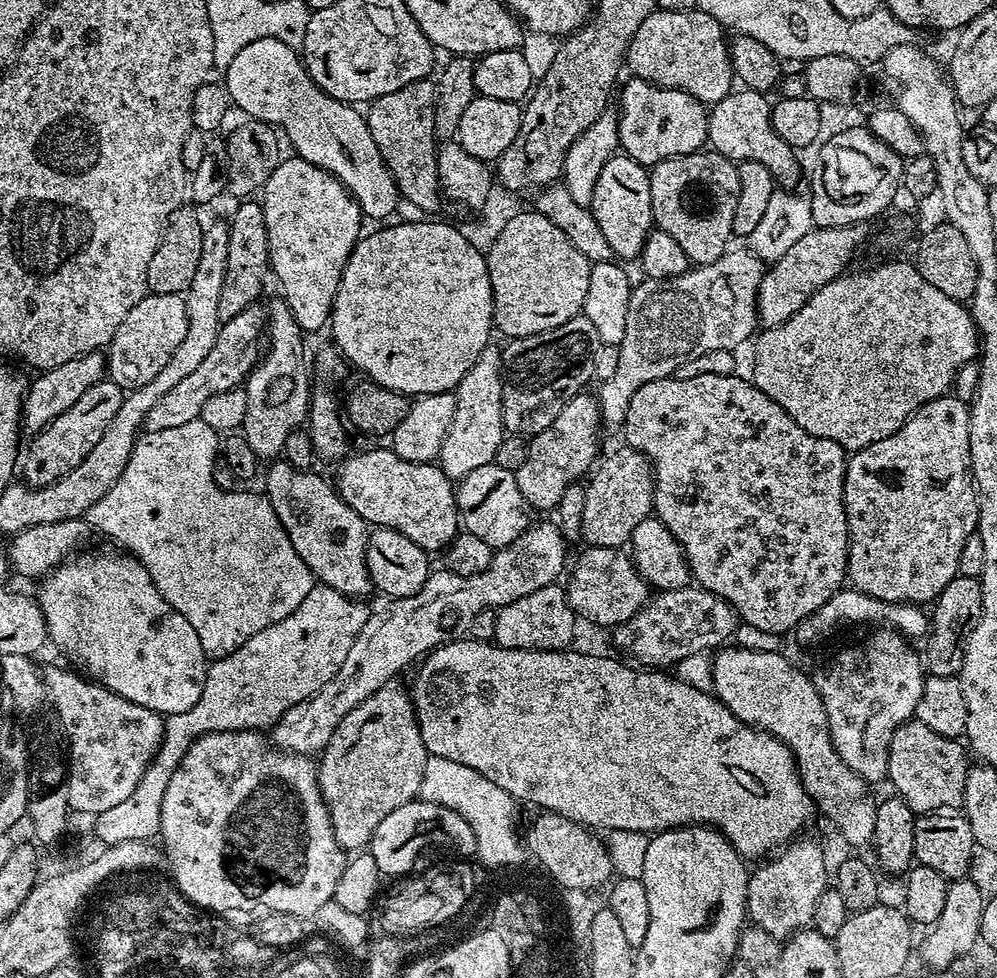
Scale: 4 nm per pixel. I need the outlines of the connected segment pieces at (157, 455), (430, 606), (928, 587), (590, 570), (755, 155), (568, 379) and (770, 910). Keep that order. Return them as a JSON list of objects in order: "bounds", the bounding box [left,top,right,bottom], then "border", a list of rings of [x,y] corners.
[{"bounds":[86,419,314,661],"border":[[[202,419],[186,422],[186,426],[174,426],[174,430],[144,432],[132,448],[130,462],[126,462],[126,470],[122,470],[122,478],[118,478],[118,482],[114,482],[110,491],[86,514],[89,529],[96,531],[97,528],[102,535],[109,536],[116,544],[121,544],[121,549],[127,550],[141,564],[144,564],[150,578],[153,579],[154,586],[161,592],[166,603],[169,603],[174,610],[182,614],[183,618],[186,618],[187,622],[190,622],[191,626],[194,626],[194,631],[202,644],[202,650],[209,661],[221,660],[223,656],[229,656],[234,650],[238,650],[238,646],[254,638],[258,630],[266,630],[266,626],[274,622],[282,622],[286,614],[294,614],[294,610],[302,606],[302,598],[310,594],[314,583],[311,570],[296,553],[278,514],[274,514],[274,506],[270,506],[267,495],[259,491],[258,493],[240,492],[241,490],[224,491],[215,484],[217,455],[218,434],[210,426],[206,426],[206,422]]]},{"bounds":[271,523,568,752],"border":[[[533,523],[517,540],[510,542],[510,546],[499,549],[482,574],[463,576],[447,570],[429,571],[422,590],[412,596],[392,600],[389,608],[377,616],[376,613],[369,615],[358,638],[354,638],[354,646],[350,646],[350,654],[346,654],[346,662],[342,662],[338,674],[334,674],[334,678],[326,682],[318,694],[302,704],[290,706],[290,710],[282,714],[280,721],[271,729],[272,743],[286,752],[323,752],[334,730],[338,730],[338,722],[342,722],[354,706],[366,702],[366,698],[370,698],[370,694],[386,682],[397,679],[407,664],[415,665],[433,648],[445,643],[444,619],[448,612],[466,626],[474,614],[482,614],[482,610],[495,610],[510,602],[518,602],[518,598],[526,598],[526,594],[542,590],[542,586],[557,583],[561,579],[559,576],[563,577],[566,572],[564,559],[568,556],[567,550],[559,523]]]},{"bounds":[844,394,980,606],"border":[[[954,394],[943,396],[934,402],[926,402],[901,428],[894,430],[894,434],[870,446],[859,448],[847,457],[844,475],[844,509],[848,523],[847,579],[853,589],[866,593],[870,598],[881,599],[882,602],[928,606],[942,594],[942,590],[946,590],[948,583],[958,574],[958,558],[962,554],[962,546],[966,546],[966,538],[977,531],[980,523],[980,499],[976,496],[976,485],[972,483],[968,409],[969,405]]]},{"bounds":[566,547,650,630],"border":[[[585,547],[584,553],[576,560],[576,565],[571,565],[570,575],[567,577],[566,591],[568,594],[568,605],[576,613],[581,621],[589,620],[592,624],[597,624],[600,628],[611,630],[618,627],[628,618],[634,618],[638,610],[650,598],[650,585],[644,581],[642,574],[638,574],[636,564],[632,561],[631,555],[627,551],[618,548],[590,548]]]},{"bounds":[708,87,800,186],"border":[[[741,87],[729,92],[726,98],[711,105],[708,113],[708,144],[711,151],[722,154],[726,159],[739,162],[762,162],[770,170],[772,179],[780,186],[792,186],[800,176],[800,164],[796,161],[797,149],[791,148],[778,134],[774,134],[772,125],[772,104],[769,97],[752,88]]]},{"bounds":[502,314,601,438],"border":[[[583,314],[533,336],[517,336],[503,345],[504,397],[502,418],[505,433],[531,438],[536,436],[554,418],[558,418],[562,406],[570,402],[579,392],[585,391],[595,377],[596,351],[601,348],[598,330],[590,318]]]},{"bounds":[747,839,830,942],"border":[[[797,839],[779,854],[756,866],[761,868],[753,867],[748,878],[747,919],[781,942],[811,925],[814,906],[818,906],[818,898],[822,898],[825,888],[830,884],[830,864],[828,868],[824,861],[823,846],[816,840],[804,839]]]}]

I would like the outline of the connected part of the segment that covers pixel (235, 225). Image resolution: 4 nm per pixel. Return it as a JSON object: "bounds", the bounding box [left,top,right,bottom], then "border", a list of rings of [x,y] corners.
{"bounds":[218,198,269,322],"border":[[[248,198],[237,203],[236,213],[227,223],[230,250],[226,250],[226,274],[218,296],[218,318],[221,322],[242,314],[242,310],[253,307],[264,288],[264,279],[269,279],[268,235],[263,203]]]}

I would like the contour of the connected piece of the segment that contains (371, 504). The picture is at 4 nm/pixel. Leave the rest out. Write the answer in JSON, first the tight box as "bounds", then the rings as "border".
{"bounds":[334,446,461,554],"border":[[[384,446],[360,452],[357,456],[349,455],[340,466],[340,477],[334,480],[335,487],[365,524],[398,530],[429,554],[447,548],[461,531],[456,490],[439,463],[406,462],[406,458],[398,458],[391,447]]]}

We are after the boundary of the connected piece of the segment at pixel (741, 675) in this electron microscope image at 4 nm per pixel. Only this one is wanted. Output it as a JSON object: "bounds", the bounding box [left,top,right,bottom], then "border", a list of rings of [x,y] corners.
{"bounds":[711,646,877,845],"border":[[[724,646],[711,657],[712,686],[711,691],[717,700],[737,716],[743,724],[751,724],[761,732],[769,732],[777,736],[792,751],[796,760],[796,771],[808,795],[812,797],[815,807],[844,835],[848,844],[871,845],[874,834],[874,818],[877,801],[872,800],[869,785],[842,758],[838,758],[838,750],[834,750],[830,738],[830,726],[826,722],[826,708],[822,706],[822,698],[814,686],[811,675],[800,668],[795,668],[784,656],[776,652],[759,652],[756,648],[732,648]]]}

